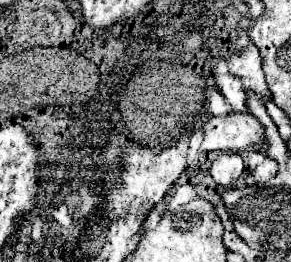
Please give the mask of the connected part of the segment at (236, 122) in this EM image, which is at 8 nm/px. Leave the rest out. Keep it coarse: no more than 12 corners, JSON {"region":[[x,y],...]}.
{"region":[[248,113],[208,117],[200,151],[264,151],[264,127]]}

